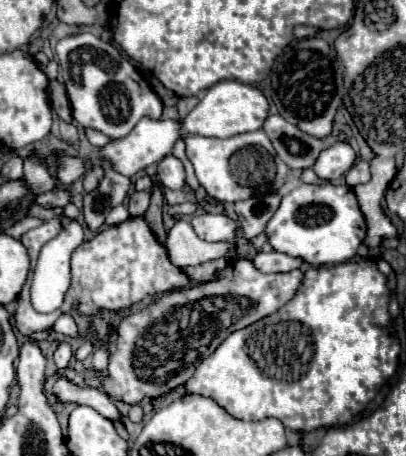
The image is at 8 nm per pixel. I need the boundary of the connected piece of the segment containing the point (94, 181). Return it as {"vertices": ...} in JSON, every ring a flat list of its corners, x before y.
{"vertices":[[98,166,98,168,94,168,94,170,84,178,84,190,86,190,86,192,92,192,92,190,98,186,100,178,104,178,104,172,102,172,102,168]]}

